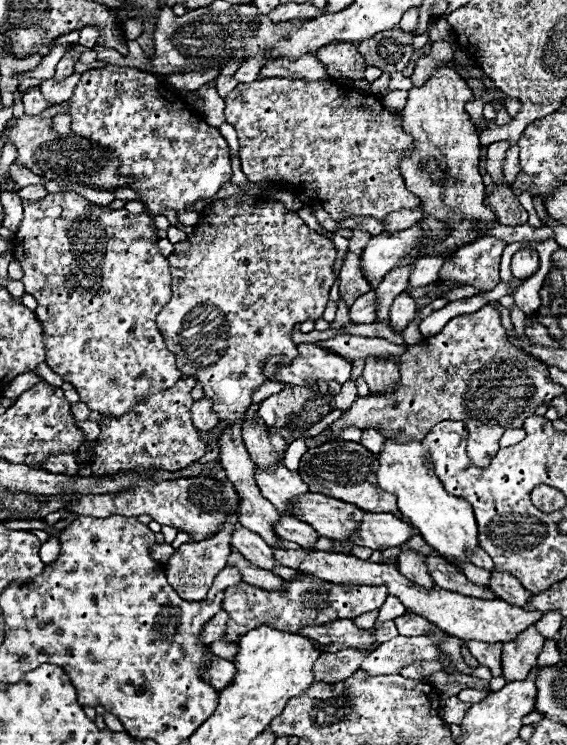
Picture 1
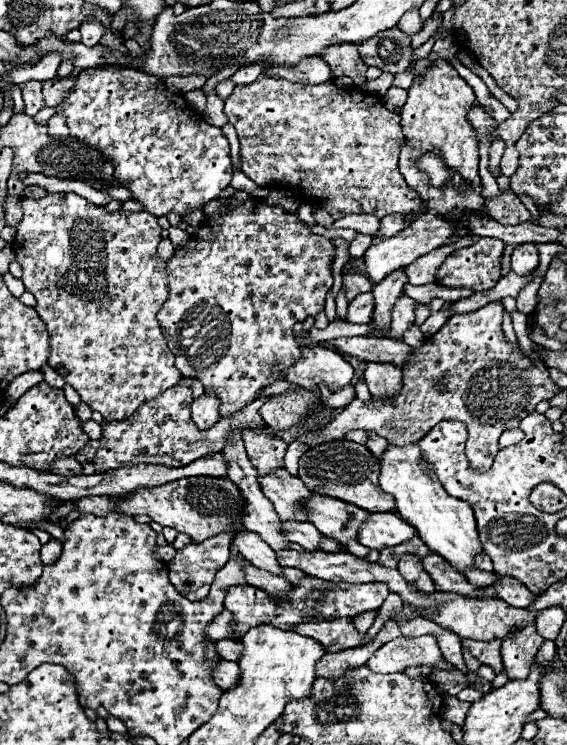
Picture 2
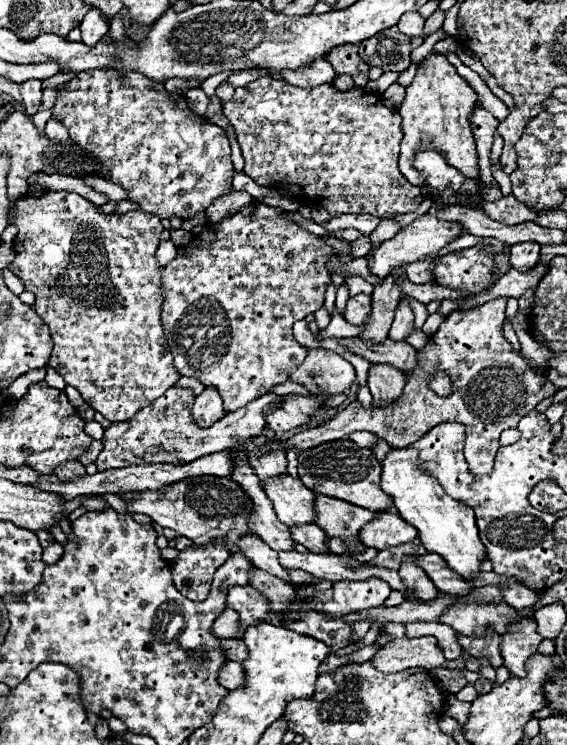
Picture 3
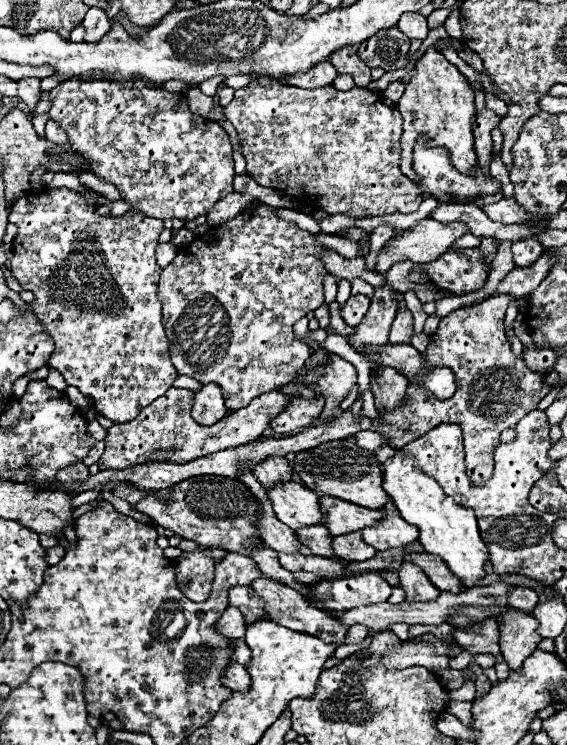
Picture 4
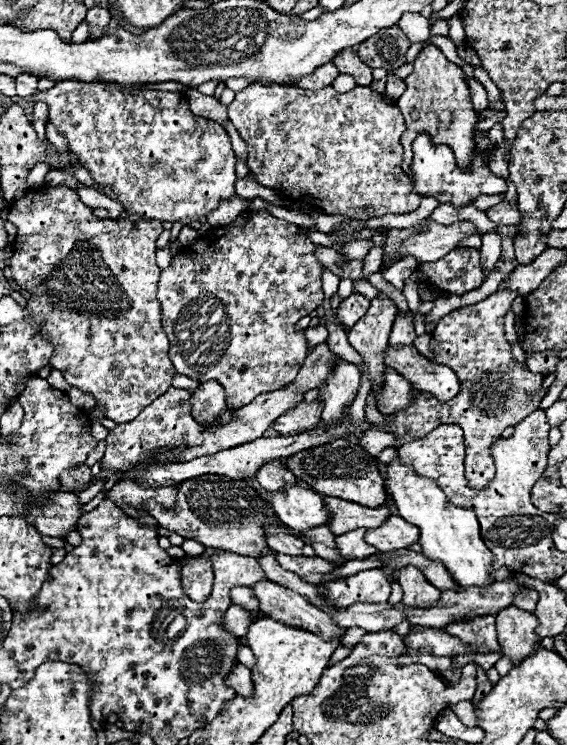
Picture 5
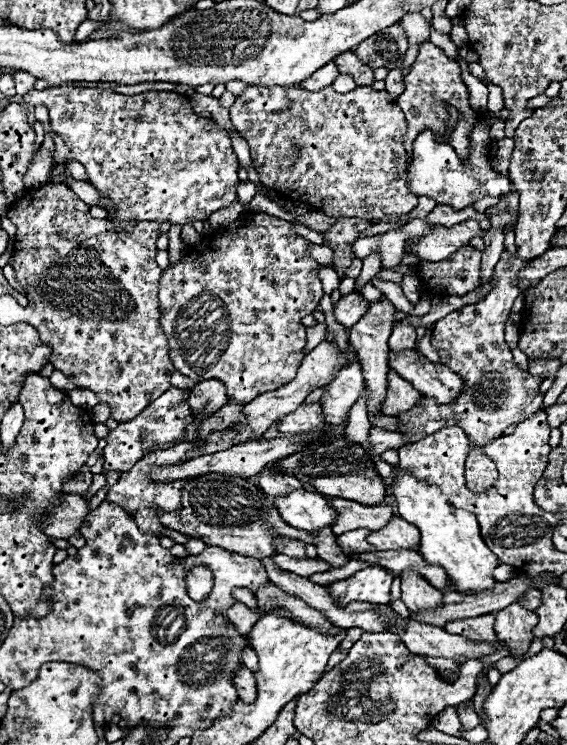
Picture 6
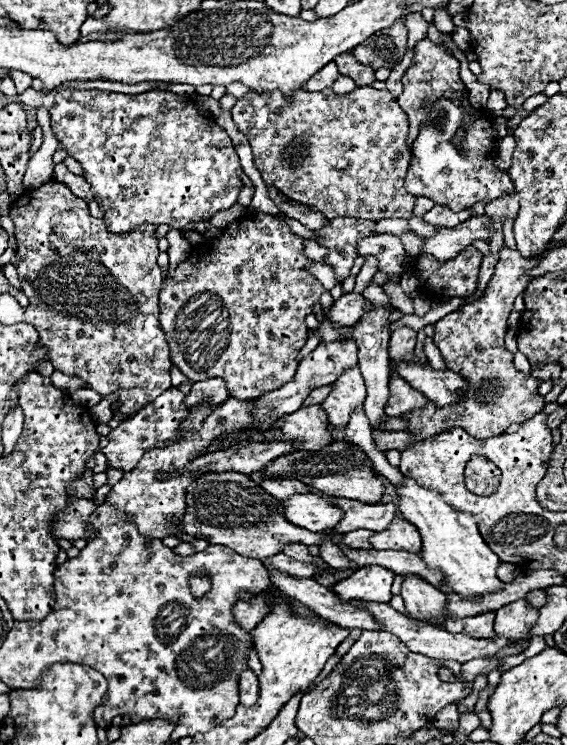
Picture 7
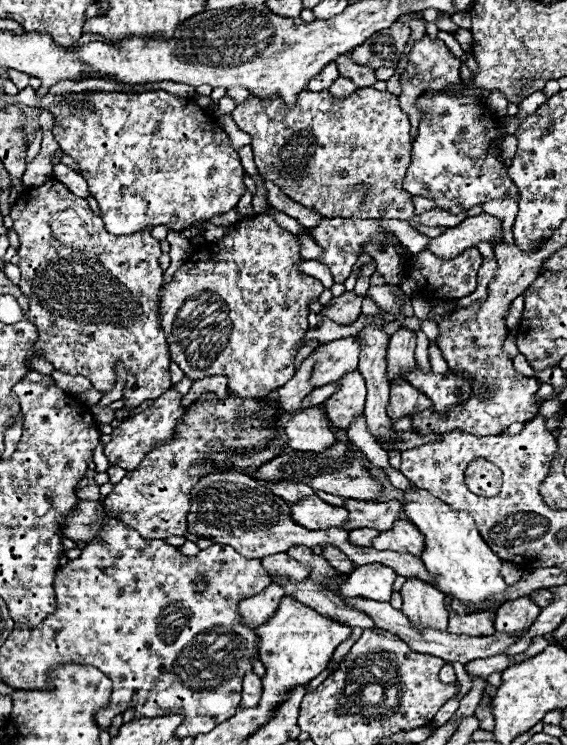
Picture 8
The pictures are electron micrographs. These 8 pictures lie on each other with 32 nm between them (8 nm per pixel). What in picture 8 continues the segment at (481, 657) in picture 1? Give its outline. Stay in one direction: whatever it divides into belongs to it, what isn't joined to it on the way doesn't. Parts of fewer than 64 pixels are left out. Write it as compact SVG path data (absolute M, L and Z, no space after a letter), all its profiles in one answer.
M448 606L450 620L448 632L452 634L468 634L468 636L492 636L494 634L494 614L488 611L474 614L458 614Z

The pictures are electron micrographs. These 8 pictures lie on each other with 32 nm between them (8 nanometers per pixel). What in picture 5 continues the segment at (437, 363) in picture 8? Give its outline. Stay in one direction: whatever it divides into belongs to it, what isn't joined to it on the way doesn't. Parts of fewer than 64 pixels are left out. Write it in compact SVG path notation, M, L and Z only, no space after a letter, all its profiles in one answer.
M425 333L422 336L417 336L413 342L414 347L427 358L433 357L433 354L430 351L430 339L431 335Z

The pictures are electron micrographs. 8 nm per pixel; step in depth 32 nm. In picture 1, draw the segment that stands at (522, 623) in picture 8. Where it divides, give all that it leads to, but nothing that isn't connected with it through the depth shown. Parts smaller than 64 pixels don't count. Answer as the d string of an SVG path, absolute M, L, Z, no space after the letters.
M526 628L520 632L516 640L506 642L502 646L502 674L510 680L526 680L530 670L536 666L536 658L544 646L544 636L536 632L536 628Z

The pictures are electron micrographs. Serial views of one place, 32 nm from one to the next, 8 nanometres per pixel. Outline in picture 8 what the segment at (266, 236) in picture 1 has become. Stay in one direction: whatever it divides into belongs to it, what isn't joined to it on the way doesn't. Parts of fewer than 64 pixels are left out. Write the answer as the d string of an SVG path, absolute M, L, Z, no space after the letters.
M256 214L254 220L240 220L221 242L200 248L204 250L190 256L162 292L160 320L168 338L170 358L192 380L228 376L228 388L234 396L264 398L294 376L296 344L308 330L308 304L322 294L324 286L320 280L296 270L296 262L302 260L298 238L280 228L268 214Z

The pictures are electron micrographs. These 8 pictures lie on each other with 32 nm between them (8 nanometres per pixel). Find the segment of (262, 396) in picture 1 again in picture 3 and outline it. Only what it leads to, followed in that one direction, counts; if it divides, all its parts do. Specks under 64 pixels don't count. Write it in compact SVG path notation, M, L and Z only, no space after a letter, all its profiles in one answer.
M292 381L284 382L282 384L278 384L274 387L272 387L269 391L269 393L275 393L278 395L288 395L288 394L297 394L302 396L308 396L311 393L303 386L297 383L294 383Z

